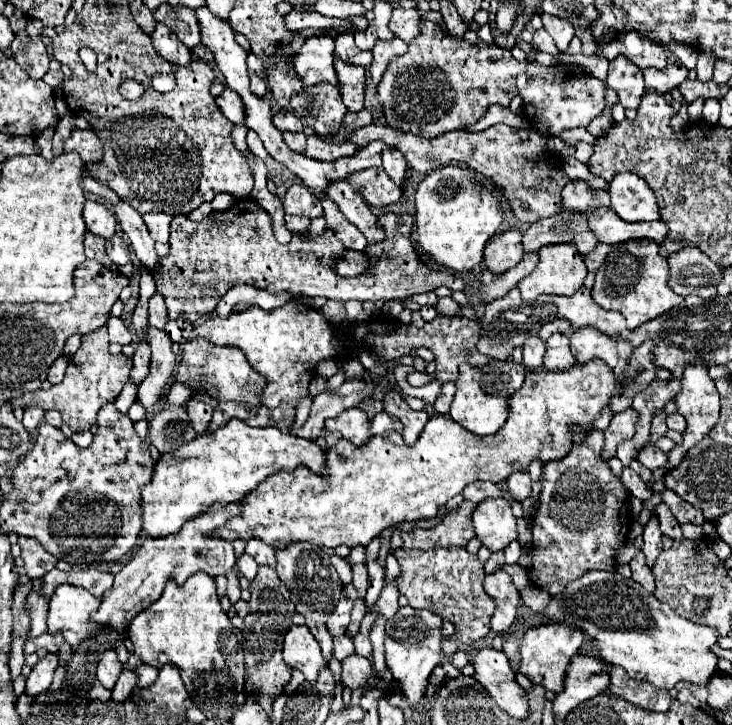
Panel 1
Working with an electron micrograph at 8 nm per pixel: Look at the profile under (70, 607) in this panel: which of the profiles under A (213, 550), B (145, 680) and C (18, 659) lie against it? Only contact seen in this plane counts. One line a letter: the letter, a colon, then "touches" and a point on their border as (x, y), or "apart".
A: touches (104, 623)
B: apart
C: apart

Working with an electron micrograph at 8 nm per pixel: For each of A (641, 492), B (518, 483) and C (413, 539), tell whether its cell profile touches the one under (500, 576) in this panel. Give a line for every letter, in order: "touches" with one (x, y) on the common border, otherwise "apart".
A: apart
B: apart
C: apart

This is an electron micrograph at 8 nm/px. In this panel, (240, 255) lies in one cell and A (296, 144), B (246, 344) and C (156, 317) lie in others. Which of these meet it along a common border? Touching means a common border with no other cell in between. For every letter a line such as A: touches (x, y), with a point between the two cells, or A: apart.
A: apart
B: touches (203, 318)
C: touches (164, 303)

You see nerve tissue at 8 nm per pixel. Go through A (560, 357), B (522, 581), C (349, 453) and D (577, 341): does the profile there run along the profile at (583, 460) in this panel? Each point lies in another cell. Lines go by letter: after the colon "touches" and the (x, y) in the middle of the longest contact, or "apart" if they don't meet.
A: apart
B: touches (528, 577)
C: touches (571, 448)
D: apart

